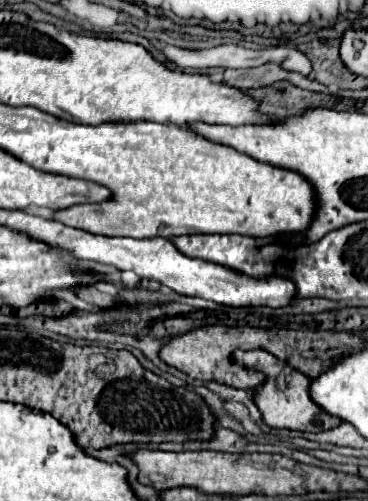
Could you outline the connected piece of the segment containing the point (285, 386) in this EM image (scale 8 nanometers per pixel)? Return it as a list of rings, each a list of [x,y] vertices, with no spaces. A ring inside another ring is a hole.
[[[260,349],[248,351],[248,353],[240,351],[240,355],[236,355],[236,359],[240,359],[240,363],[244,363],[246,367],[256,367],[258,371],[264,371],[268,375],[264,387],[256,389],[256,403],[262,411],[262,417],[264,417],[266,425],[294,429],[294,431],[320,433],[320,431],[334,429],[342,423],[342,419],[326,413],[322,407],[316,407],[316,403],[312,403],[312,397],[310,397],[312,379],[306,377],[304,373],[296,371],[288,363],[278,361],[274,355],[268,355],[268,351],[260,351]]]

